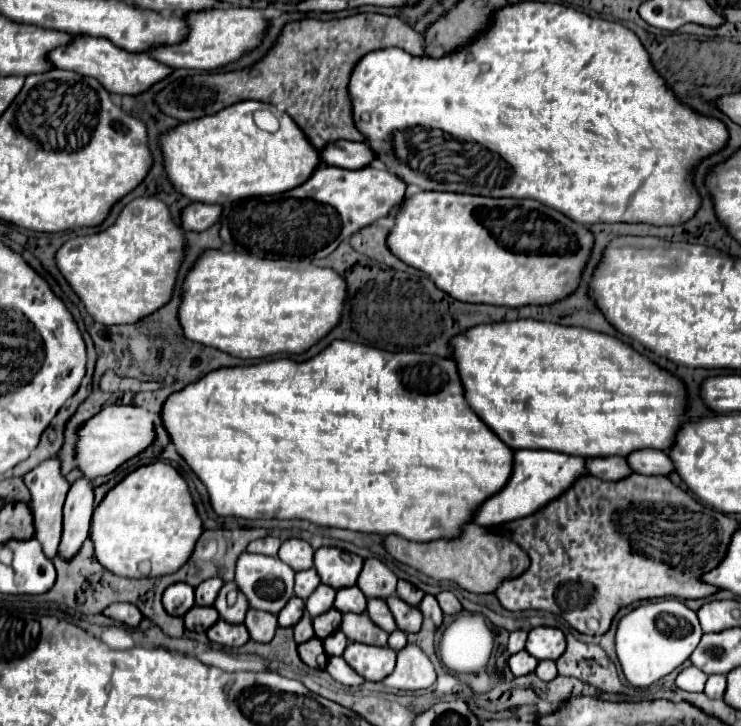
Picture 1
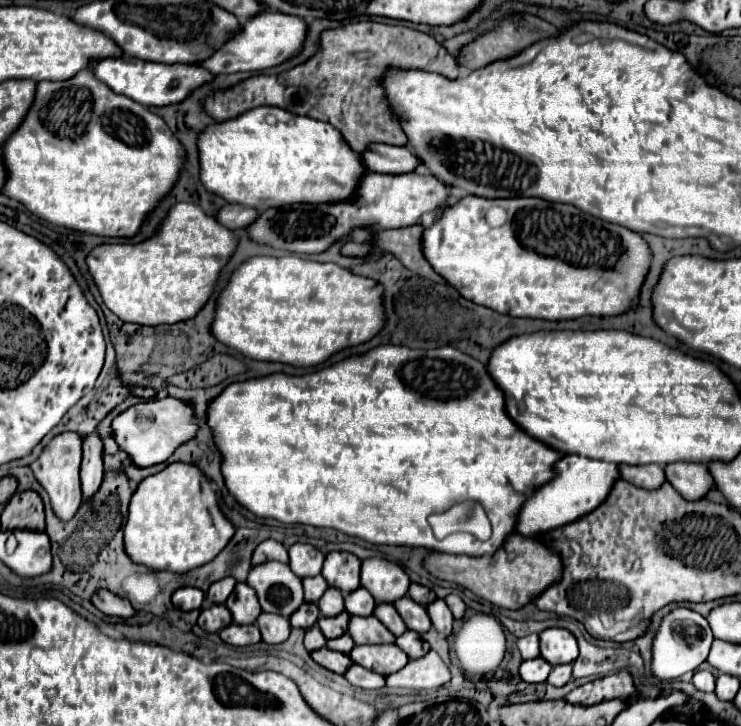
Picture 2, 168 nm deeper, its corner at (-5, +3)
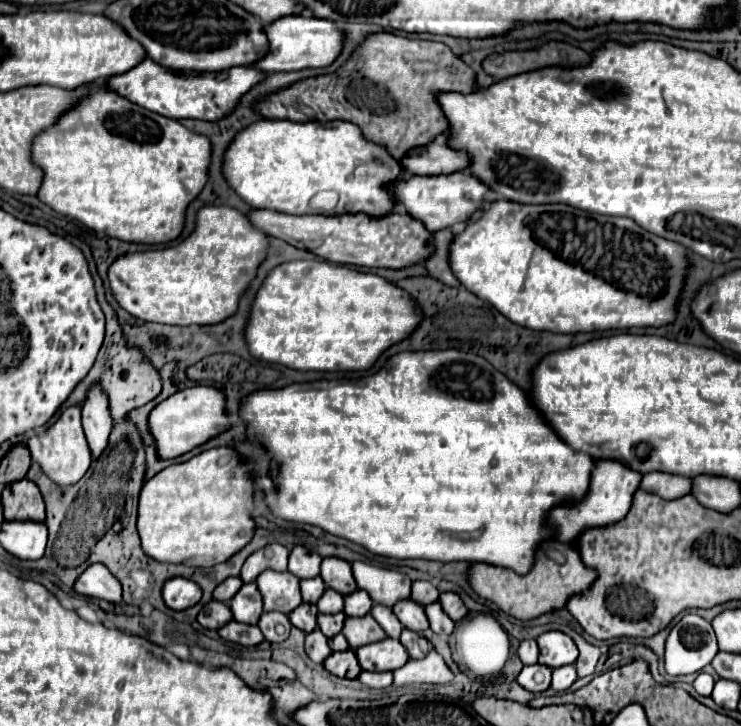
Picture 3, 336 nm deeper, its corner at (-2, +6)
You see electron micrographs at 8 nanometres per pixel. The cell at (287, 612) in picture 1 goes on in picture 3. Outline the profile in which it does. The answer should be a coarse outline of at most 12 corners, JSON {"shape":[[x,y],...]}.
{"shape":[[302,603],[290,615],[294,627],[310,633],[316,629],[316,605]]}

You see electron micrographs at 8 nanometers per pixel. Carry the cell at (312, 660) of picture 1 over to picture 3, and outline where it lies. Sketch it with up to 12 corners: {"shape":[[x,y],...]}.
{"shape":[[352,649],[332,653],[324,667],[344,679],[362,671]]}

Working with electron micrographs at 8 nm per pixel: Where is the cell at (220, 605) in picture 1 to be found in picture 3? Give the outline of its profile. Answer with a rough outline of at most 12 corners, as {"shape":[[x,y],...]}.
{"shape":[[246,583],[230,601],[234,621],[256,625],[258,585]]}

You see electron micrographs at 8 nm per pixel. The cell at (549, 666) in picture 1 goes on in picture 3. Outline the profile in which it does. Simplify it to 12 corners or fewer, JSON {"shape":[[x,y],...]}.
{"shape":[[574,665],[552,673],[552,689],[566,691],[578,677]]}

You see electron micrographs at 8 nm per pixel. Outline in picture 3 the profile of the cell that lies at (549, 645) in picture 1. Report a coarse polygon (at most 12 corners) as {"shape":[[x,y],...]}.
{"shape":[[548,631],[538,637],[540,665],[572,665],[578,657],[574,641]]}

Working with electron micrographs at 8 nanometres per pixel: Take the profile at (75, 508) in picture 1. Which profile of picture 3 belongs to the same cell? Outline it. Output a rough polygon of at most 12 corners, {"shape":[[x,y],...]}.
{"shape":[[92,385],[82,405],[82,425],[92,455],[106,449],[114,425],[110,399]]}

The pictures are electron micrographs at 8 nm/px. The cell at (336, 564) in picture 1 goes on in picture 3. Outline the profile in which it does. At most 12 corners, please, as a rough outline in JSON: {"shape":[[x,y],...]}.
{"shape":[[338,557],[322,561],[326,587],[350,595],[356,591],[352,567]]}

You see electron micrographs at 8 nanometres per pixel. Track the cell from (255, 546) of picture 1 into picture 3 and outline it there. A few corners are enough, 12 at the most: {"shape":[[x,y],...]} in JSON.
{"shape":[[278,543],[246,559],[240,579],[252,583],[266,569],[286,571],[290,551]]}

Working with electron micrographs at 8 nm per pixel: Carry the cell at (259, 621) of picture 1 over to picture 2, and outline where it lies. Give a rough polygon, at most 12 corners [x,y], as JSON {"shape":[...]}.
{"shape":[[259,614],[263,642],[285,642],[291,632],[285,616]]}

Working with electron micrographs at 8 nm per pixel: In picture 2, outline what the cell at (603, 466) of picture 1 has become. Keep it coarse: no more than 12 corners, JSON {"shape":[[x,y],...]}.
{"shape":[[619,464],[619,476],[639,488],[665,482],[661,464]]}

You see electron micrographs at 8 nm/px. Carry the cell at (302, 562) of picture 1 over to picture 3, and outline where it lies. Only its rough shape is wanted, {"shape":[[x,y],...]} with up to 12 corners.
{"shape":[[304,545],[290,553],[288,571],[298,579],[318,577],[322,557]]}

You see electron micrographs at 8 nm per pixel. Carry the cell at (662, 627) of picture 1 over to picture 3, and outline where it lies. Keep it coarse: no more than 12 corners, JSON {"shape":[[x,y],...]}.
{"shape":[[682,617],[666,641],[668,675],[702,671],[718,653],[712,625]]}

